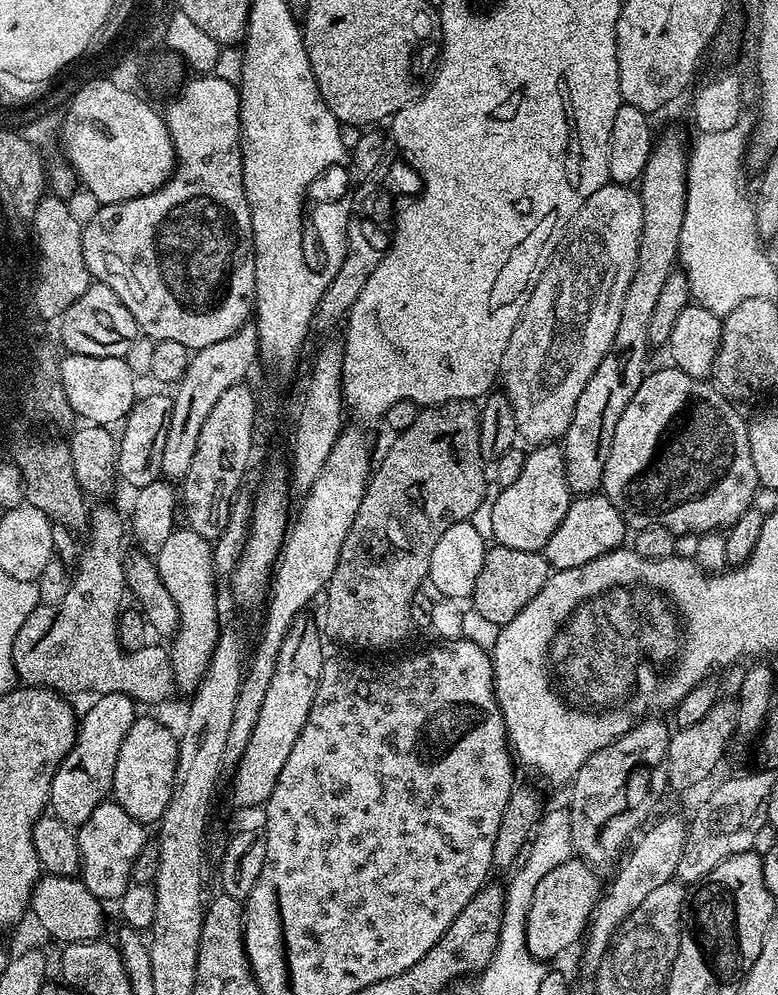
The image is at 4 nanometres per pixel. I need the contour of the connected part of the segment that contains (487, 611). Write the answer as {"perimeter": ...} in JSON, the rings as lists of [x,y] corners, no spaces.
{"perimeter":[[[489,547],[484,554],[482,571],[478,573],[478,582],[474,582],[470,607],[490,622],[501,626],[508,624],[538,594],[545,575],[544,568],[546,561],[540,552]]]}

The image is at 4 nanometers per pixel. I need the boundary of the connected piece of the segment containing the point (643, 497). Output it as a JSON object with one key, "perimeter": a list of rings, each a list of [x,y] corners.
{"perimeter":[[[668,366],[668,368],[658,369],[657,372],[649,371],[645,375],[634,398],[630,398],[626,410],[622,410],[622,418],[618,418],[618,427],[614,429],[614,442],[610,446],[610,458],[606,458],[602,485],[603,495],[607,496],[610,503],[620,511],[620,516],[629,529],[639,530],[655,526],[670,530],[677,537],[688,533],[705,534],[704,532],[712,532],[715,528],[727,529],[746,509],[753,507],[755,500],[752,499],[755,498],[756,490],[758,491],[761,485],[759,478],[756,477],[751,458],[749,425],[736,413],[736,408],[737,405],[721,392],[717,392],[711,383],[691,377],[678,367]]]}

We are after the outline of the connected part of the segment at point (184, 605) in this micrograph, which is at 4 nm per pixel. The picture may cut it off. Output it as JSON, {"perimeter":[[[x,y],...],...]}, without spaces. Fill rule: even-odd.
{"perimeter":[[[176,526],[154,558],[158,574],[166,590],[170,590],[174,606],[178,608],[176,634],[171,637],[172,646],[170,645],[167,651],[175,687],[179,691],[181,688],[186,694],[194,693],[202,682],[222,631],[220,612],[216,609],[218,569],[212,558],[213,551],[213,545],[206,538],[202,538],[202,534],[187,526]]]}

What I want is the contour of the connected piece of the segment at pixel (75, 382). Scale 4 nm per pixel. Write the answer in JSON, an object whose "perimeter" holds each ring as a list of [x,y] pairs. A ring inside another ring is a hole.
{"perimeter":[[[73,352],[61,359],[59,374],[70,407],[80,420],[82,418],[81,421],[89,425],[119,425],[138,399],[138,380],[132,376],[130,367],[122,356],[98,358]]]}

